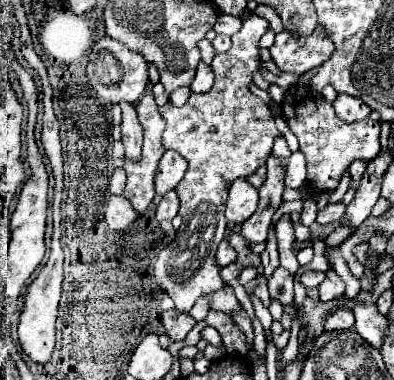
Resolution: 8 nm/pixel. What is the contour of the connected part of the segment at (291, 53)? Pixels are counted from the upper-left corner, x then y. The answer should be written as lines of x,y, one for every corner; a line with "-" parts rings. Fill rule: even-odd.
283,30
275,36
275,44
269,48
273,62
283,72
305,74
315,66
321,66
333,54
333,42
325,38
325,30
317,30
309,36
295,36

